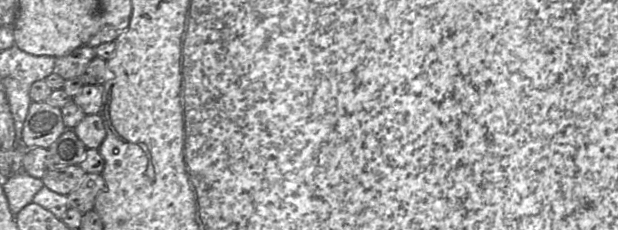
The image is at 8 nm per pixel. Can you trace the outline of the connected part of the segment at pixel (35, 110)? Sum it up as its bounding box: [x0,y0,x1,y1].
[22,101,65,148]

